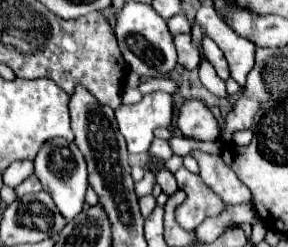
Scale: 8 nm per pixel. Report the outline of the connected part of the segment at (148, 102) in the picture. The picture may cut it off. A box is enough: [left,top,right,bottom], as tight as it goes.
[114,91,172,153]

